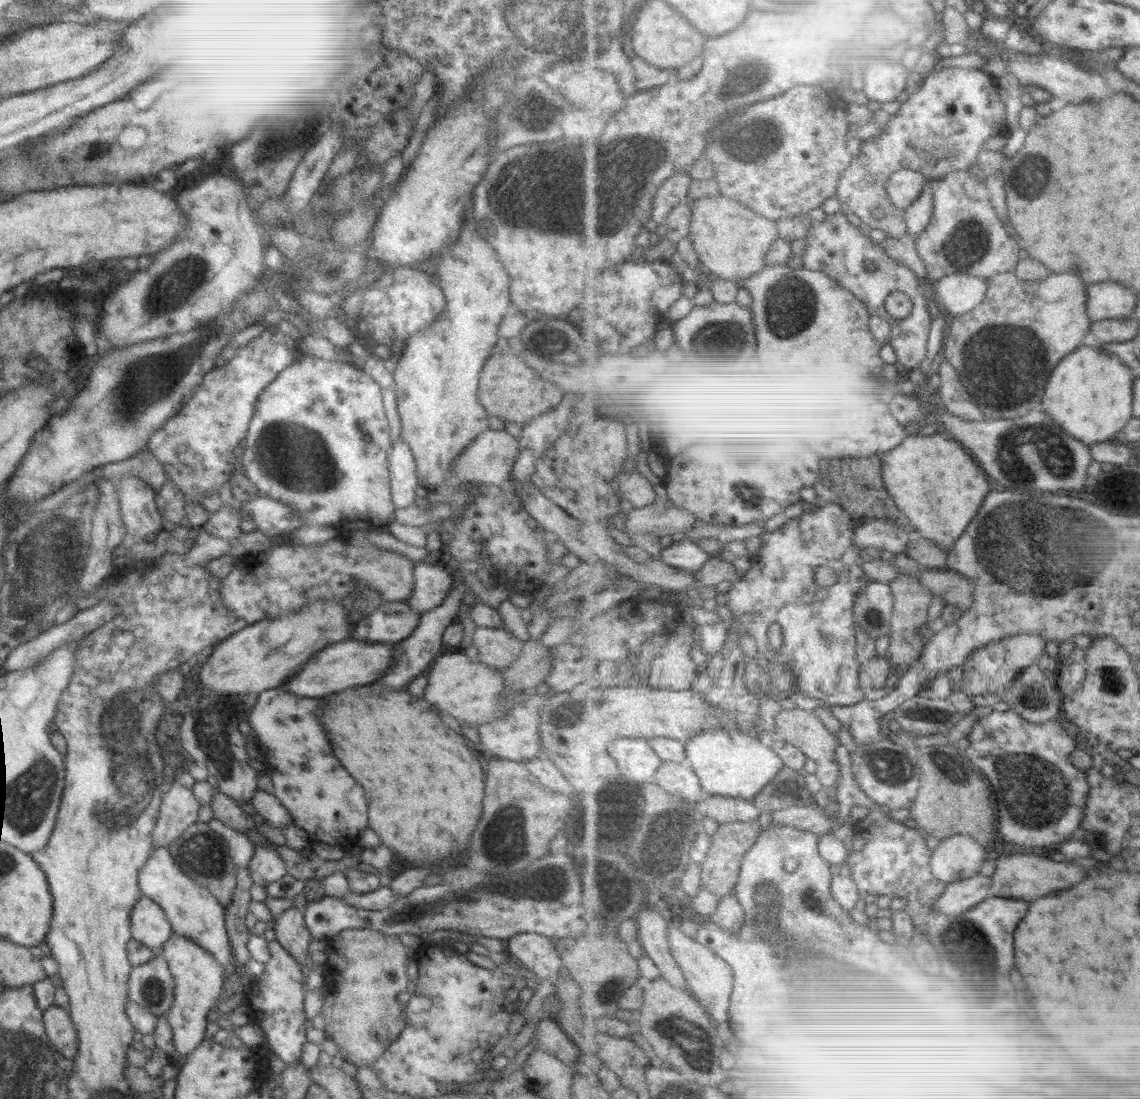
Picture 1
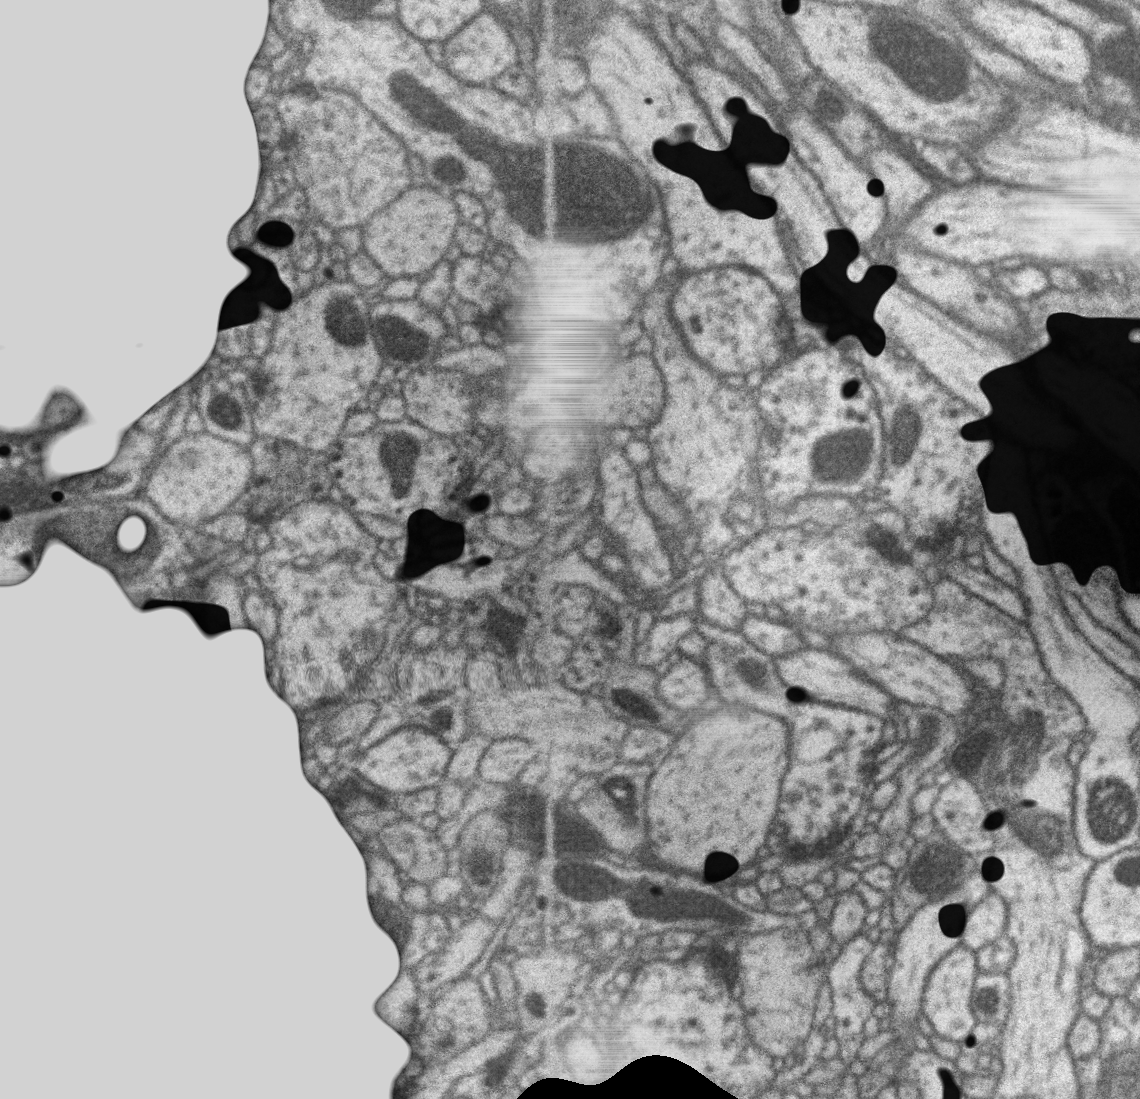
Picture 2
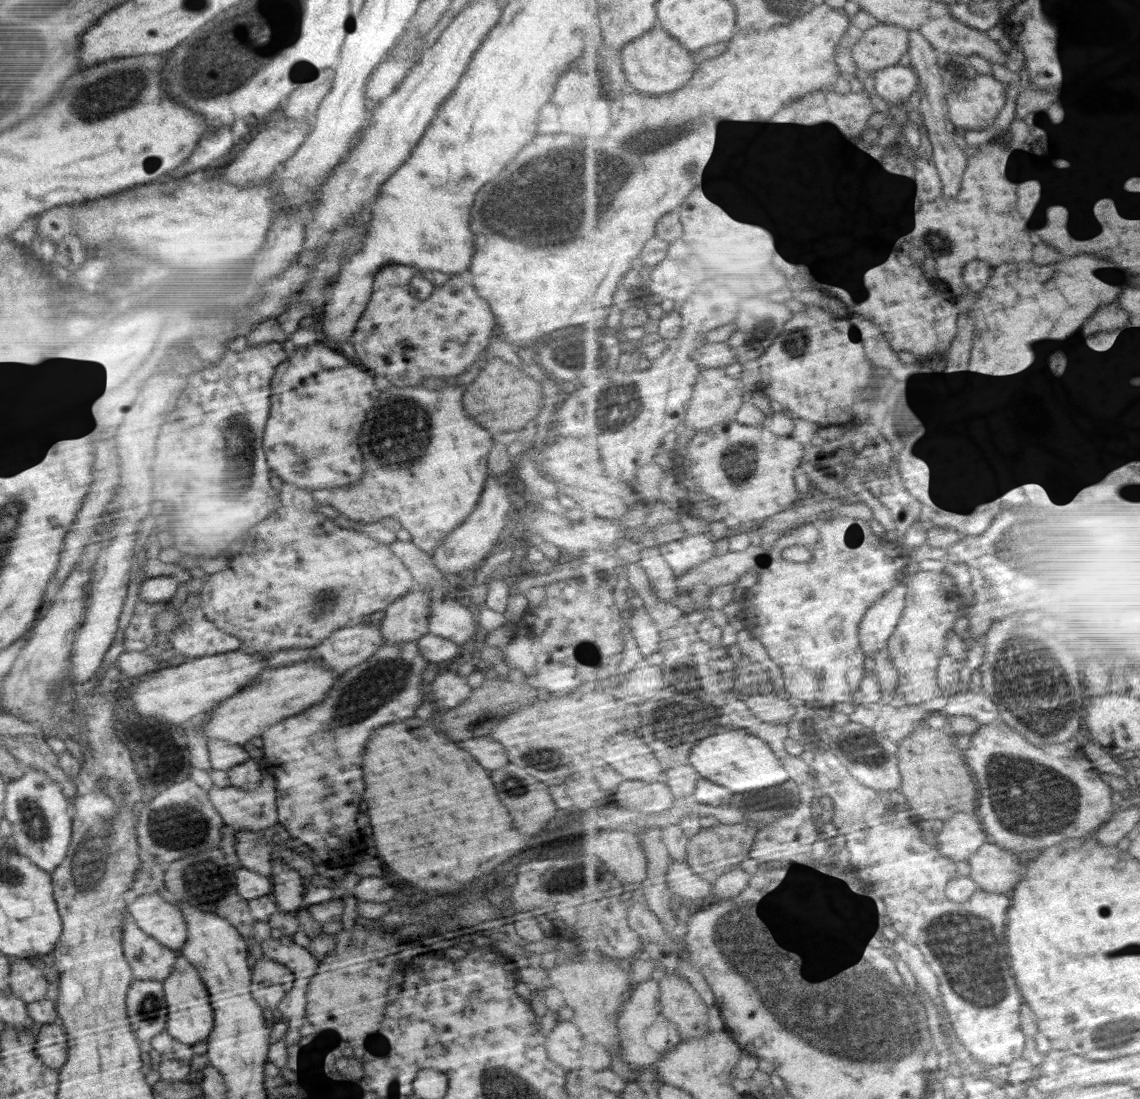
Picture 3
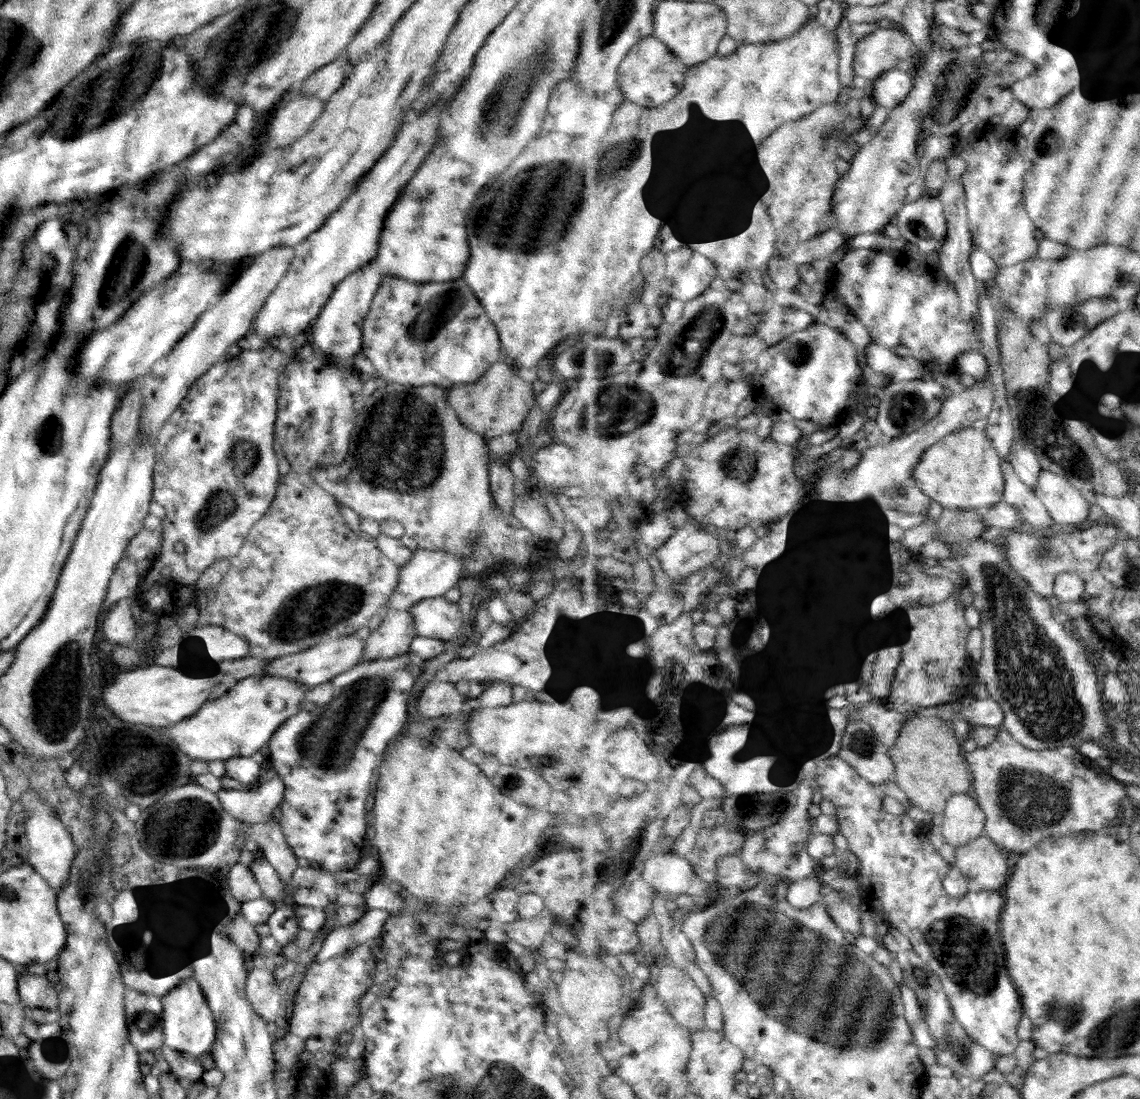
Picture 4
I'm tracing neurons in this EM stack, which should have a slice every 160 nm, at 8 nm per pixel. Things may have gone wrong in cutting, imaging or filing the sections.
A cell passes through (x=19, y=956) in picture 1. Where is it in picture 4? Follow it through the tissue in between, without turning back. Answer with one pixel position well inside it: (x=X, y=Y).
(x=35, y=992)

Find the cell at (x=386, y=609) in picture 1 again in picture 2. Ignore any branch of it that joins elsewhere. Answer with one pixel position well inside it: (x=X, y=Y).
(x=774, y=639)

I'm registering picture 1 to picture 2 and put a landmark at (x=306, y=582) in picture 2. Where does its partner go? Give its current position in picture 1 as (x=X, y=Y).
(x=833, y=582)

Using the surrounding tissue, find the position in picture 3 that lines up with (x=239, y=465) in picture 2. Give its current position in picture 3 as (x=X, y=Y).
(x=900, y=465)

